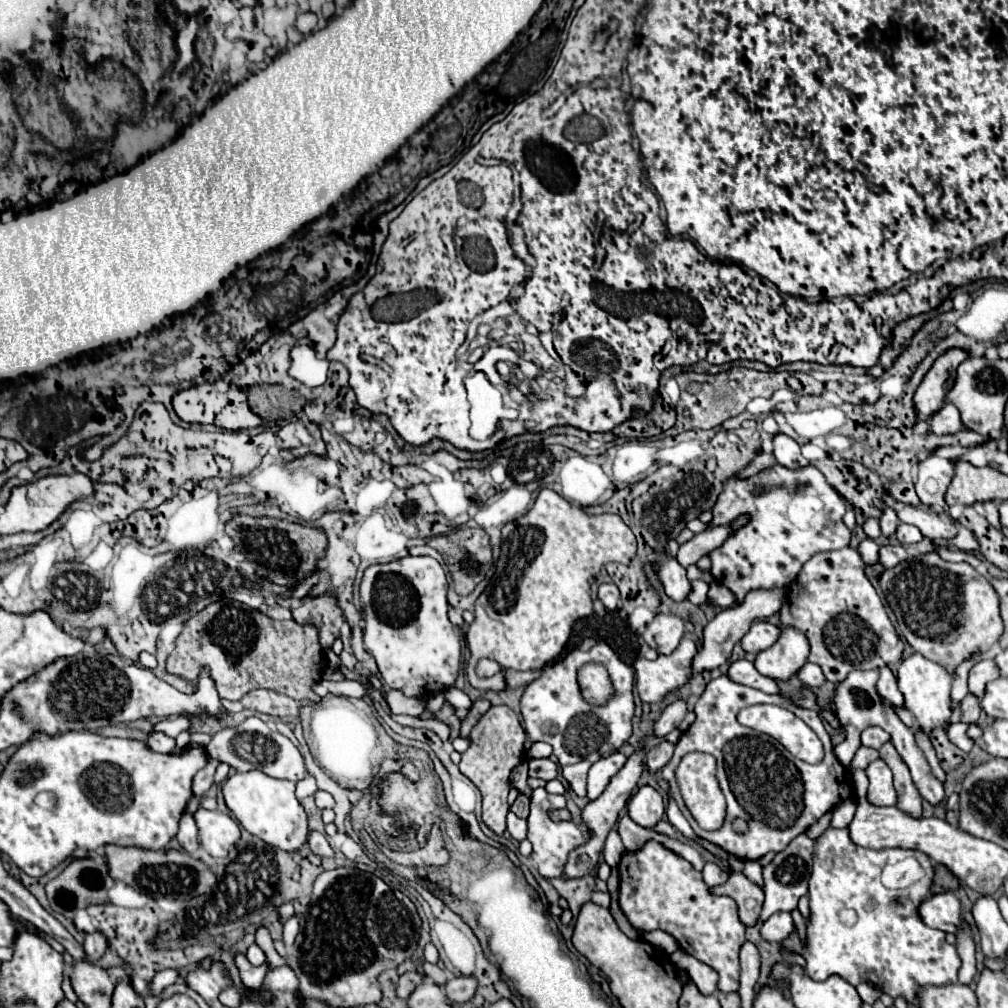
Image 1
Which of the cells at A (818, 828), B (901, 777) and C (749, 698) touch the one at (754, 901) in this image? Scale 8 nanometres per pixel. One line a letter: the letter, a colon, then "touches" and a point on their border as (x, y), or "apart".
A: apart
B: apart
C: touches (721, 848)

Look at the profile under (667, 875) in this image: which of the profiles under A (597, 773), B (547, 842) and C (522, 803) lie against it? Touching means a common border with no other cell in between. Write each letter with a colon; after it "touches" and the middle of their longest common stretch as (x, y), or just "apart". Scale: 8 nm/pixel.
A: apart
B: apart
C: apart

